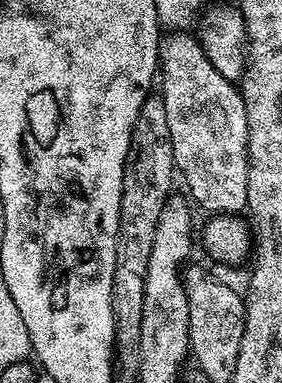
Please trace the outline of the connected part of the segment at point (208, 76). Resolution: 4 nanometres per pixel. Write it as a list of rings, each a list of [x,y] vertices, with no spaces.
[[[170,33],[158,44],[158,61],[160,64],[160,83],[162,88],[160,94],[164,101],[164,109],[168,117],[168,133],[172,137],[172,153],[174,154],[174,165],[177,174],[186,182],[186,187],[190,190],[189,198],[195,204],[206,210],[206,213],[242,213],[246,211],[246,182],[248,181],[248,113],[244,109],[241,90],[231,80],[220,77],[216,69],[212,69],[212,61],[204,53],[204,49],[198,44],[197,38],[188,33]]]

